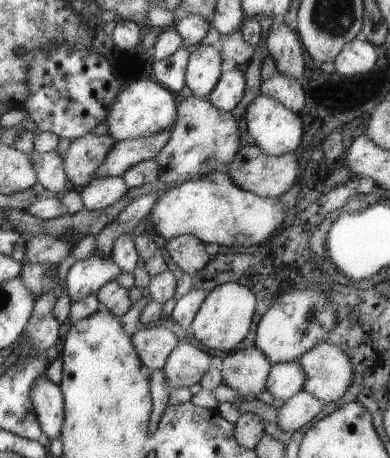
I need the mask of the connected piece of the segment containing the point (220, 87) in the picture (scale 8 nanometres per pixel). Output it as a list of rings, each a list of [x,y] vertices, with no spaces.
[[[228,65],[206,99],[218,109],[230,112],[244,97],[245,83],[244,73],[240,72],[239,67]]]

